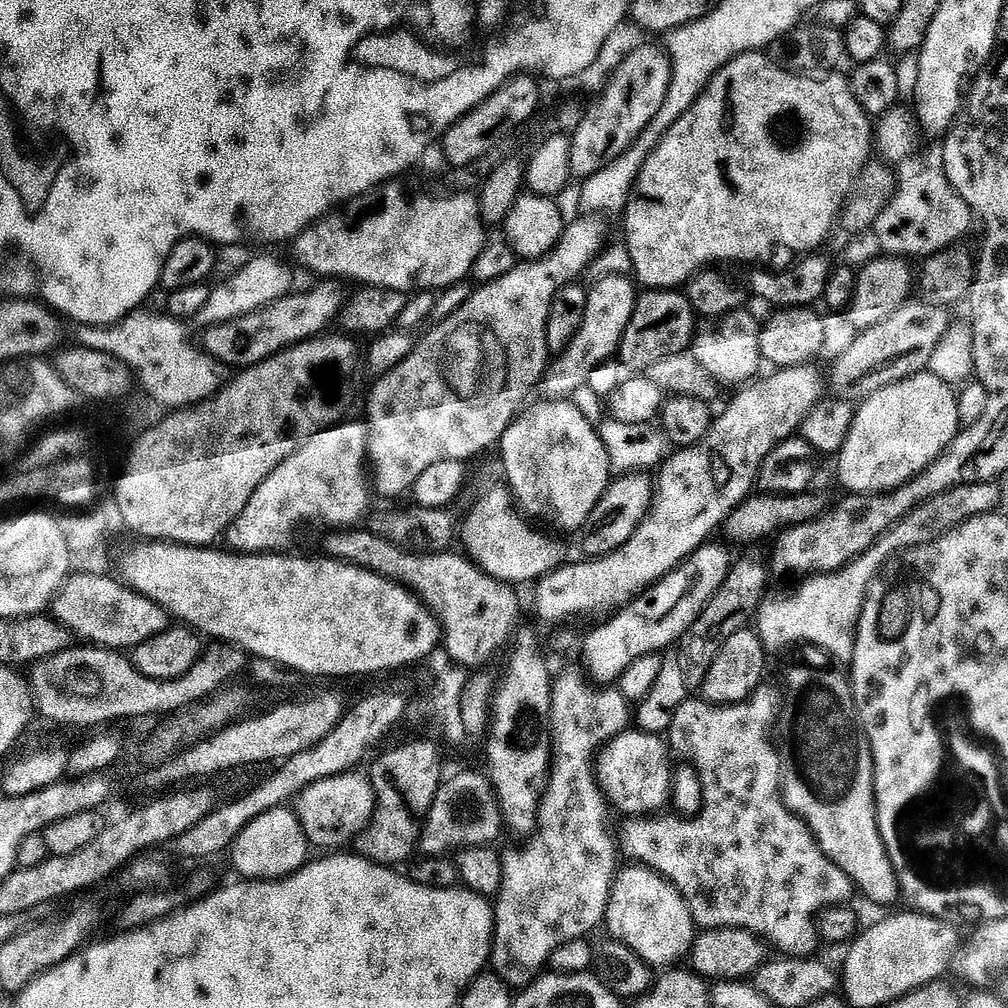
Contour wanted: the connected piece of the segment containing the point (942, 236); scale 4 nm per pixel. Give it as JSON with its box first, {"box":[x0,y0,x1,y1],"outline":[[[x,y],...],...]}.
{"box":[874,167,974,258],"outline":[[[939,167],[916,172],[909,180],[899,181],[896,193],[876,216],[874,233],[881,253],[892,258],[923,258],[953,247],[959,236],[968,232],[974,213],[968,203],[950,186],[946,174]]]}

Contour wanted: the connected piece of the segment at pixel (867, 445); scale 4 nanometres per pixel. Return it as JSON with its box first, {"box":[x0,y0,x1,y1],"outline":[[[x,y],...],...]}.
{"box":[835,370,961,494],"outline":[[[927,370],[919,372],[859,401],[844,445],[835,457],[836,476],[848,494],[893,492],[936,461],[961,428],[953,385]]]}

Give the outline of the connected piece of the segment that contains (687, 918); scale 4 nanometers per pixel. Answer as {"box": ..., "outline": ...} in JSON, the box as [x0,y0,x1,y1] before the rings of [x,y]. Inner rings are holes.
{"box":[604,866,698,970],"outline":[[[628,866],[632,868],[624,868],[621,867],[619,871],[617,871],[613,881],[612,881],[612,892],[608,895],[608,908],[604,912],[604,918],[606,921],[606,928],[609,928],[611,939],[619,940],[620,943],[624,944],[626,947],[630,949],[634,954],[638,954],[638,958],[642,958],[644,963],[651,966],[656,970],[664,970],[669,966],[676,966],[680,959],[687,957],[692,950],[692,941],[696,939],[698,935],[698,925],[695,920],[693,920],[692,915],[690,914],[690,910],[688,909],[688,903],[684,900],[684,895],[682,895],[674,885],[664,879],[663,876],[659,876],[657,872],[652,871],[651,868],[647,866]]]}

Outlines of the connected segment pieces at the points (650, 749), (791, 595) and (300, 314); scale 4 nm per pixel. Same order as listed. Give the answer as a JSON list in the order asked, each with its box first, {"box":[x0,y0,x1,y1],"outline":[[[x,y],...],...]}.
[{"box":[596,730,674,818],"outline":[[[629,730],[604,745],[596,757],[596,780],[609,805],[628,818],[648,818],[667,809],[672,794],[674,763],[659,735]]]},{"box":[754,482,1000,666],"outline":[[[996,482],[963,484],[957,488],[951,488],[949,492],[938,494],[907,512],[889,532],[879,536],[857,560],[850,561],[836,572],[809,575],[805,579],[808,580],[805,584],[798,585],[793,592],[788,592],[785,596],[776,596],[773,600],[765,599],[754,617],[754,631],[764,643],[765,649],[784,648],[787,644],[813,644],[814,647],[829,652],[838,663],[844,664],[840,666],[851,665],[852,655],[856,649],[856,627],[860,625],[860,615],[864,609],[864,596],[868,592],[868,584],[877,572],[897,554],[934,542],[940,536],[945,536],[951,528],[958,527],[963,520],[969,520],[974,516],[985,516],[988,512],[996,512],[998,508],[996,503],[1000,500],[998,485],[999,483]]]},{"box":[202,278,346,370],"outline":[[[328,278],[317,288],[304,292],[301,296],[289,294],[281,300],[267,304],[265,308],[254,310],[236,320],[227,320],[221,324],[210,324],[203,329],[204,344],[202,348],[207,355],[221,365],[229,364],[235,370],[251,368],[254,364],[261,364],[285,348],[293,348],[303,340],[313,339],[325,331],[328,323],[339,315],[342,301],[346,292],[340,289],[337,281]]]}]

